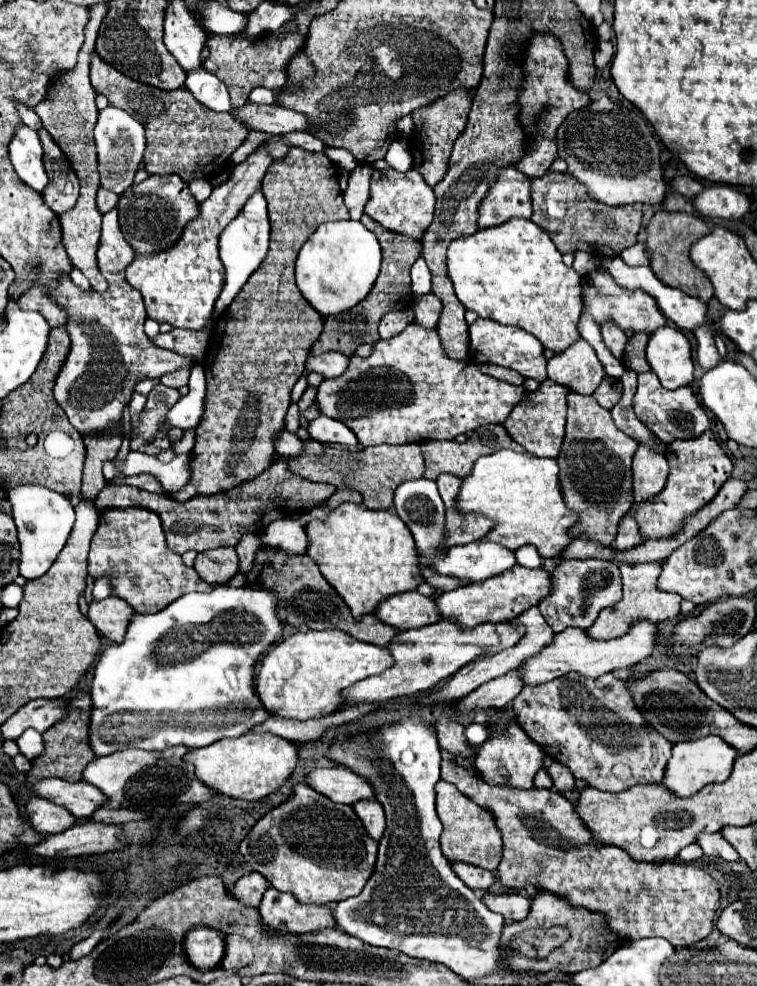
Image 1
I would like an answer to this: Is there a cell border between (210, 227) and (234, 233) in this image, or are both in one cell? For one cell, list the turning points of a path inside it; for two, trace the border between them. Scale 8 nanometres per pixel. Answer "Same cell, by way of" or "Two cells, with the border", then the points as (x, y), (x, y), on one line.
Two cells, with the border (223, 287), (224, 266), (219, 258), (218, 247), (220, 233), (240, 212), (240, 209), (250, 198), (250, 195), (253, 195), (257, 190), (261, 190)

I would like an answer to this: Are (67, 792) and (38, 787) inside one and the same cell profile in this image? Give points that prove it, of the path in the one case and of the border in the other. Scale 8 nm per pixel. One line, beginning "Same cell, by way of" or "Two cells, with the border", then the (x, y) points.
Same cell, by way of (52, 788)

